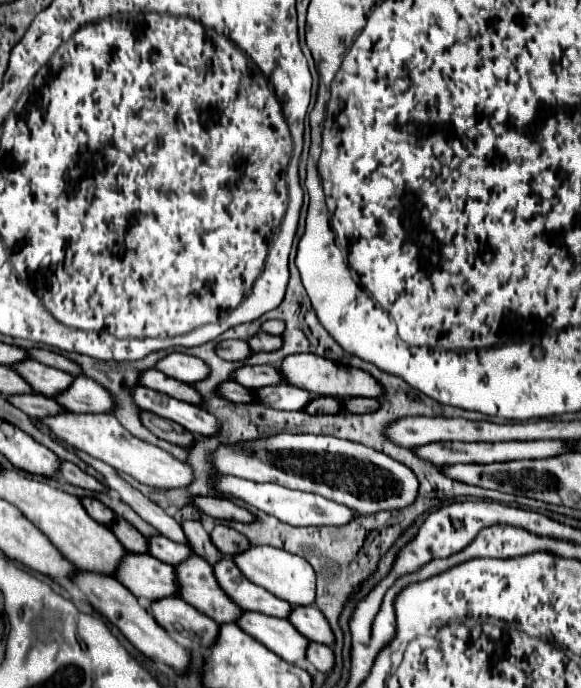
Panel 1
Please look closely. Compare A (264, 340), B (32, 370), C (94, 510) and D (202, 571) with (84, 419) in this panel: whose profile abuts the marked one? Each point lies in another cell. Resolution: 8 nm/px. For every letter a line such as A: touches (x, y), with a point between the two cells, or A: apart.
A: apart
B: apart
C: apart
D: apart

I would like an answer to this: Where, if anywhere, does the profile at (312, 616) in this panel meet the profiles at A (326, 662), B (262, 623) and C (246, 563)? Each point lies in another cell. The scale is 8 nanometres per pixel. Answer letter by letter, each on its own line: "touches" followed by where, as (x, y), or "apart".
A: touches (320, 642)
B: touches (296, 629)
C: touches (302, 605)

